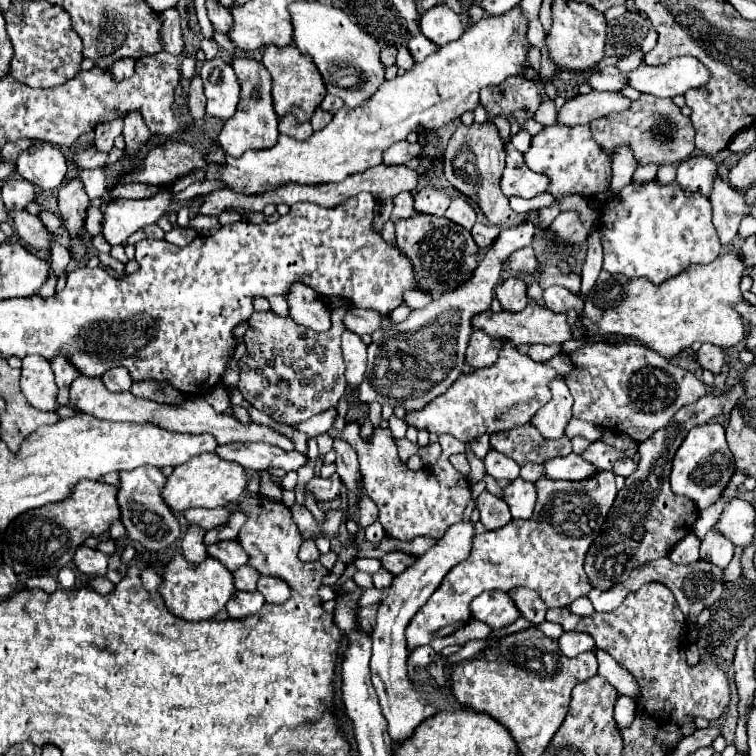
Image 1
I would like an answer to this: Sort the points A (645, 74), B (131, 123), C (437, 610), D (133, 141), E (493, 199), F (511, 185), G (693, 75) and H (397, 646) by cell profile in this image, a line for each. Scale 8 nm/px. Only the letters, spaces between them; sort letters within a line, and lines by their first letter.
A G
B D
C
E
F
H

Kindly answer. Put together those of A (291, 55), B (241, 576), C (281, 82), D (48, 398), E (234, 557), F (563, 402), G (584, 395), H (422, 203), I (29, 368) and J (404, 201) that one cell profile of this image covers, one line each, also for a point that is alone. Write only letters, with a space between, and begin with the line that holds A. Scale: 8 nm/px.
A C
B
D I
E
F
G
H
J

